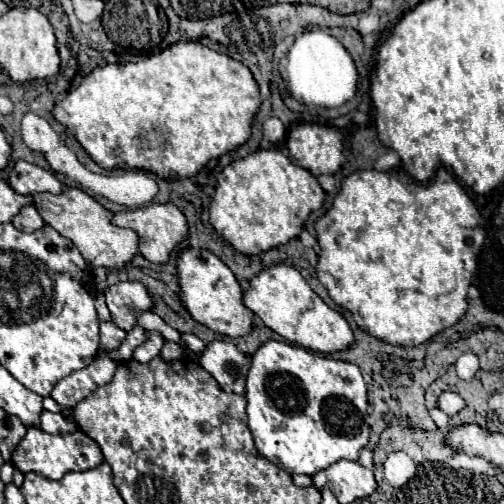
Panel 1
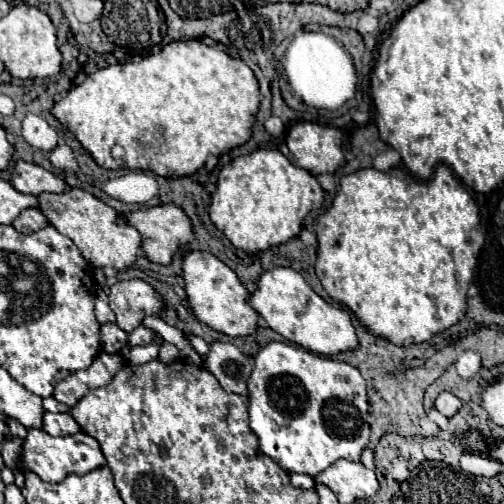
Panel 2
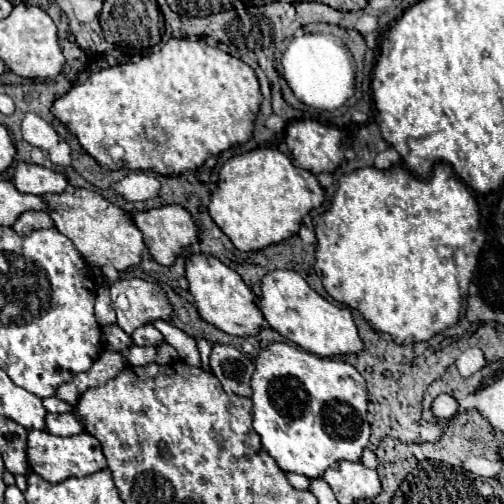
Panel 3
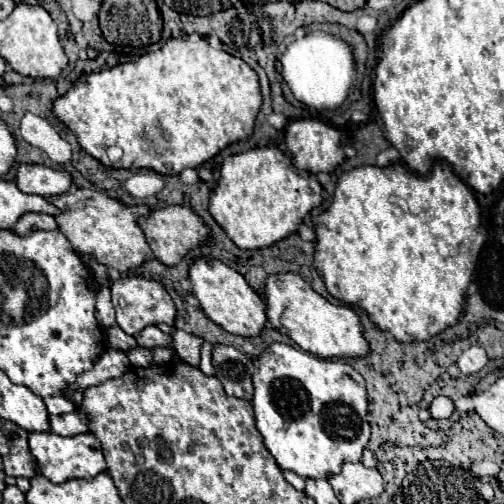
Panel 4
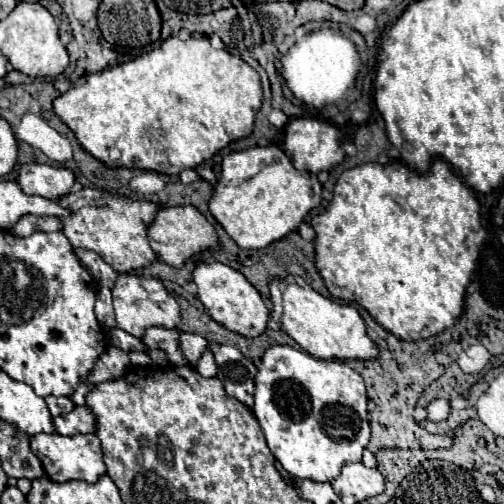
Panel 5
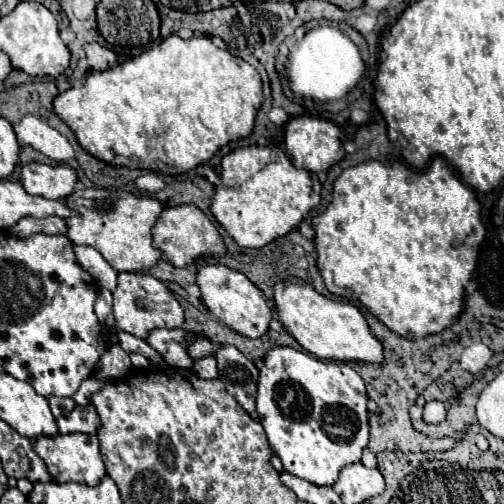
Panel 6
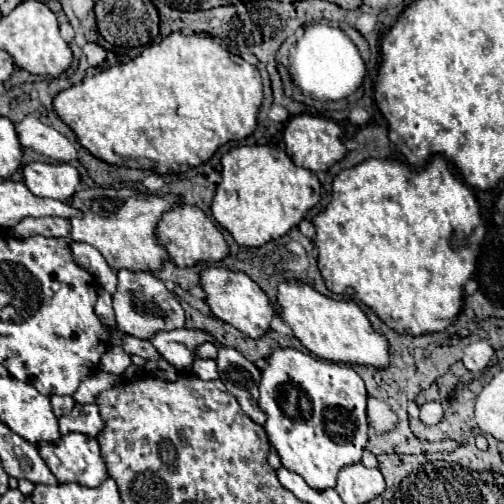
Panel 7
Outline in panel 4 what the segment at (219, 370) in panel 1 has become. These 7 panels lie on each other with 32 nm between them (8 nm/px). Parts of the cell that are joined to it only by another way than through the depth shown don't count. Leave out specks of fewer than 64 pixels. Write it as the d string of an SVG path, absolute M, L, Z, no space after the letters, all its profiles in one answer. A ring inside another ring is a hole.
M224 344L214 346L212 362L216 366L216 378L222 382L224 390L236 398L252 402L252 374L256 372L254 362L234 346Z

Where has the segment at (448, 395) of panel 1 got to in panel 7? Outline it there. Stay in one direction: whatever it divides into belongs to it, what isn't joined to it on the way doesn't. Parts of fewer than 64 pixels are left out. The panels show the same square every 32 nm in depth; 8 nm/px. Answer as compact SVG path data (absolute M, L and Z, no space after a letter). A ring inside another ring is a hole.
M426 402L420 406L420 422L422 424L438 424L442 420L444 408L440 402Z

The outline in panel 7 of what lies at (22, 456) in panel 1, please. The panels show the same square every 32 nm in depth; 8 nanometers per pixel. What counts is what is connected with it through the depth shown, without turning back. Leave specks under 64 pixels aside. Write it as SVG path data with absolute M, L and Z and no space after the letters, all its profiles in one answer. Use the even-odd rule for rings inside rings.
M66 434L60 444L40 444L40 456L58 482L76 482L88 488L100 486L108 478L98 440L84 434Z

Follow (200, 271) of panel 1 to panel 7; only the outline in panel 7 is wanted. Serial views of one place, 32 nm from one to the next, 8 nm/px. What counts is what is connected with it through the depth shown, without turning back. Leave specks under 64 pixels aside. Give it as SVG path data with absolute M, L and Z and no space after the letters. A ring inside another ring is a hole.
M212 266L202 272L202 288L208 294L208 306L212 308L214 316L222 322L238 328L250 338L262 338L270 330L270 322L274 318L274 306L270 304L270 298L266 292L250 280L250 276L242 272L230 272L222 266Z

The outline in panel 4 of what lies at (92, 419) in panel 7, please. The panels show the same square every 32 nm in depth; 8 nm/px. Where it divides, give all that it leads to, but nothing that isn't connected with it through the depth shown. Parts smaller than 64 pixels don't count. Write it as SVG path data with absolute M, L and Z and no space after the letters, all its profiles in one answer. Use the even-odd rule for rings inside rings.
M76 408L70 414L60 414L60 416L50 416L50 424L52 424L52 432L60 434L60 436L76 436L82 432L88 432L88 416L82 408Z

